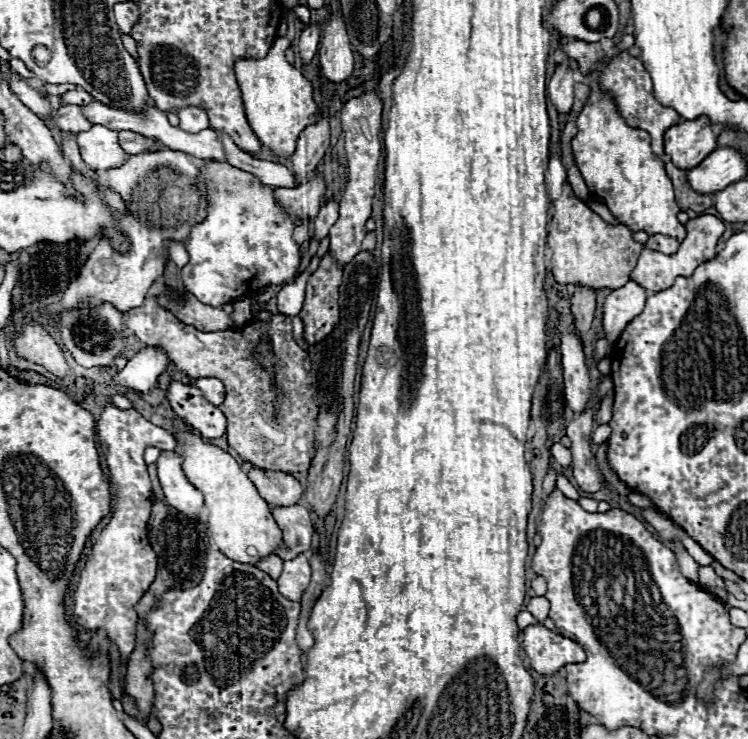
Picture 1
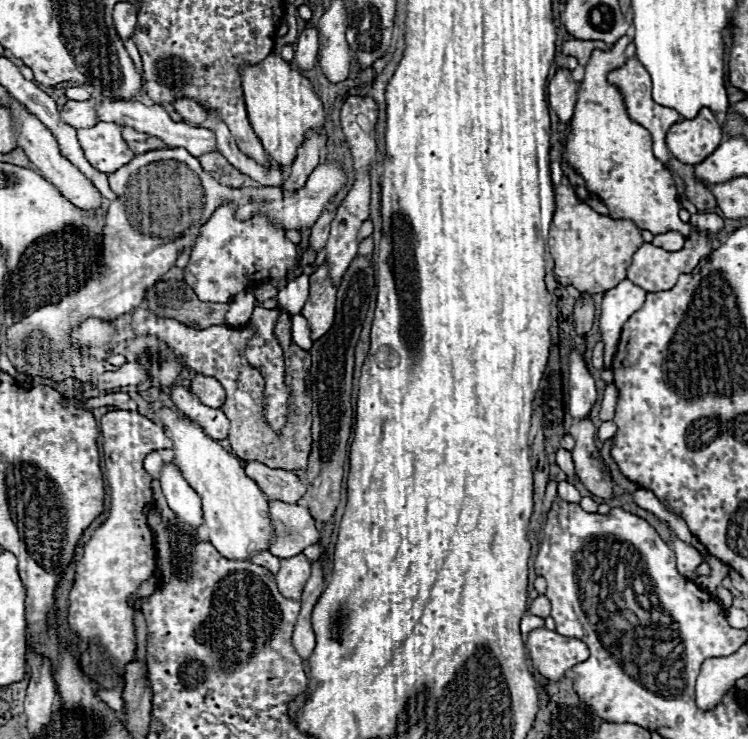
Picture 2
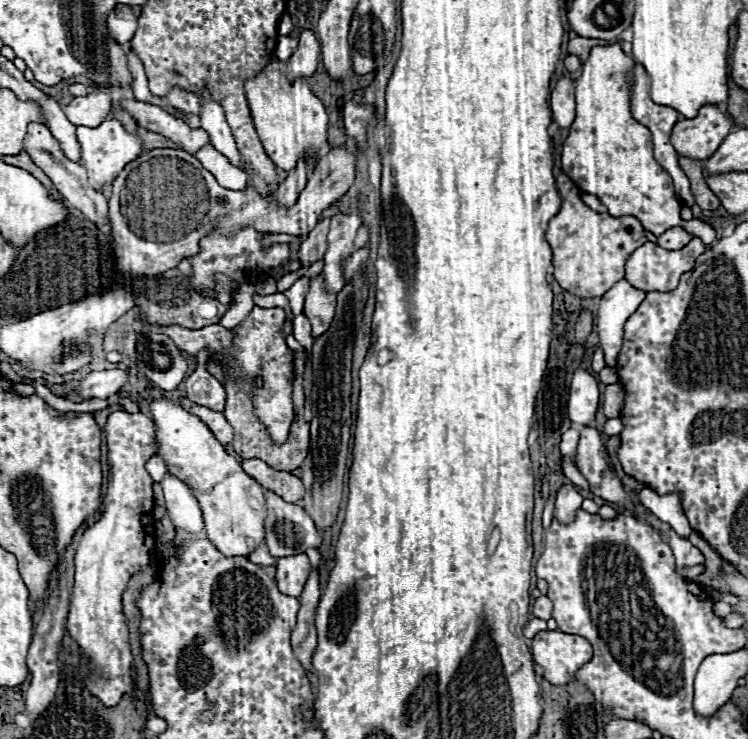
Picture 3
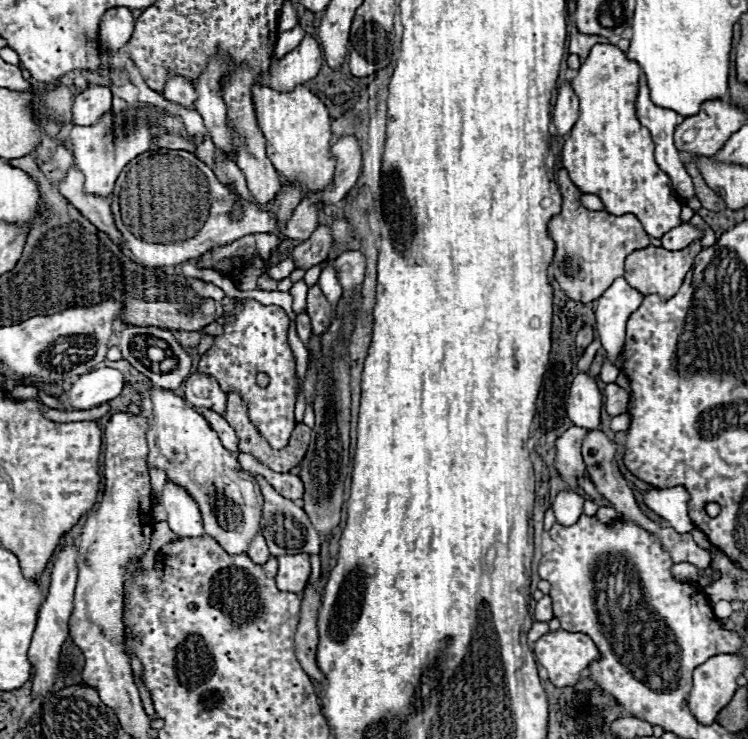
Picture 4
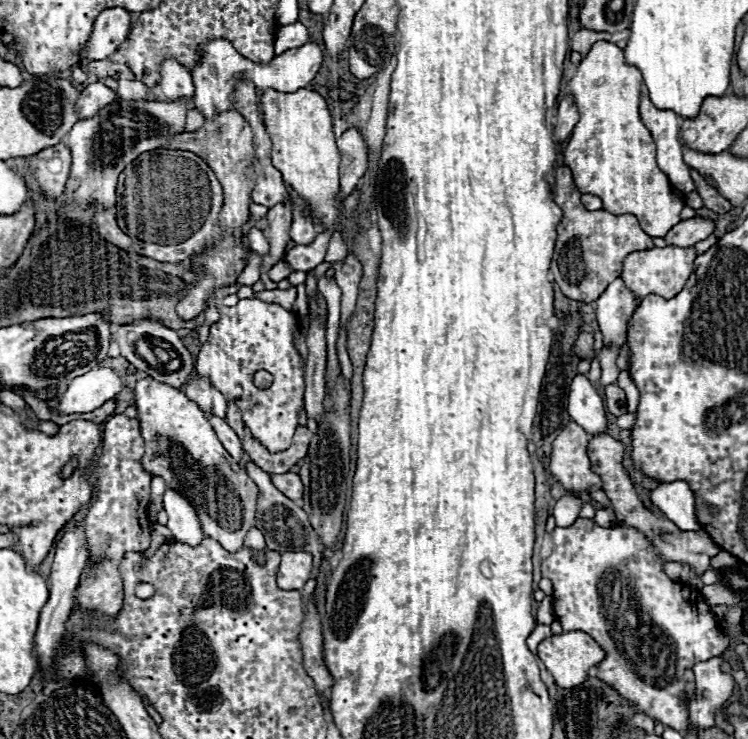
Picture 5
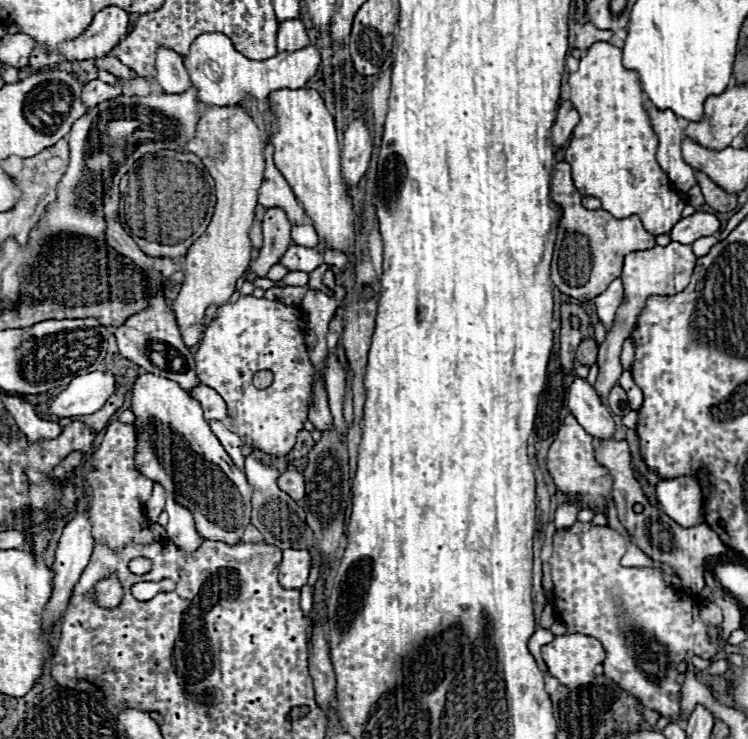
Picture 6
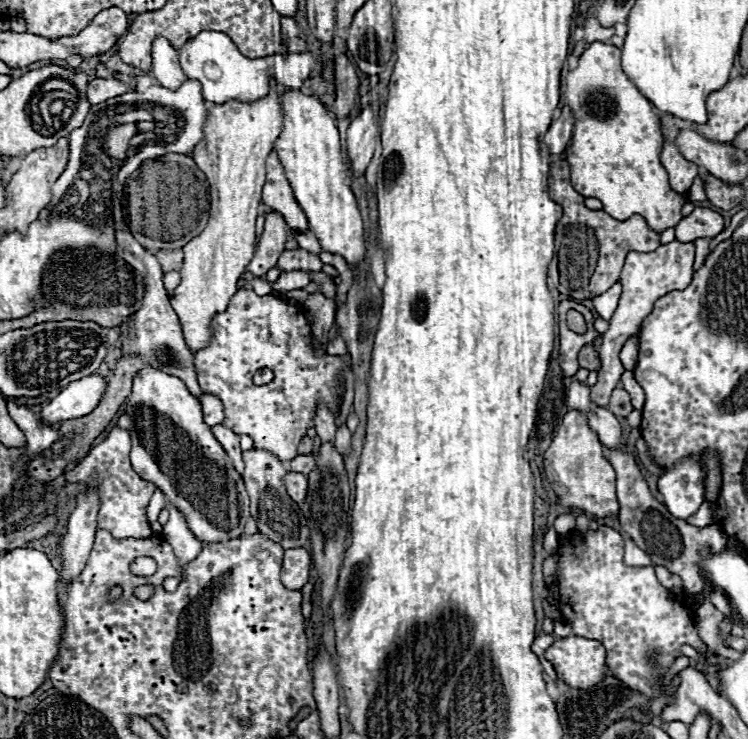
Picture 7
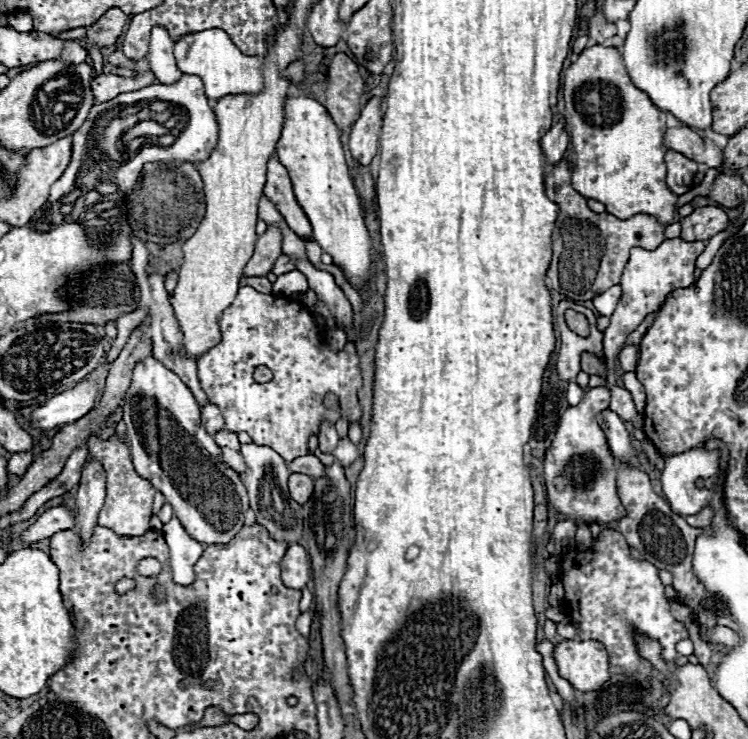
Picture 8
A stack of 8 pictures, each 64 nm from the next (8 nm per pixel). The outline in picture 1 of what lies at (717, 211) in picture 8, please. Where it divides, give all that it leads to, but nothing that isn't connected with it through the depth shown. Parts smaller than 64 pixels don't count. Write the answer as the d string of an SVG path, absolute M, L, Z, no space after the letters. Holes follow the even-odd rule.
M654 234L654 236L650 236L650 240L646 242L646 246L652 248L652 250L658 250L658 252L666 252L666 254L670 254L670 252L676 252L676 250L680 248L680 242L674 240L674 238L670 238L670 236Z

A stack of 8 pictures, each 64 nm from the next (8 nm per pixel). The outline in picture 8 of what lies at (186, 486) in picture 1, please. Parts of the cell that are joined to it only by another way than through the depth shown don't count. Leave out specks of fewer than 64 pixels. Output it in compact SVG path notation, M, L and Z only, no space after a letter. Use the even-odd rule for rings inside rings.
M176 516L168 524L164 524L162 532L170 546L170 566L174 572L174 582L180 586L190 586L194 582L194 564L202 556L204 546L186 534Z

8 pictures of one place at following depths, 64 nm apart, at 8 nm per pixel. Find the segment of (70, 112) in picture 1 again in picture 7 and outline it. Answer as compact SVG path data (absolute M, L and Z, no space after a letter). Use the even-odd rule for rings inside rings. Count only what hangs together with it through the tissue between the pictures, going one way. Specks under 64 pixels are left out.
M96 78L88 84L88 100L90 100L90 104L100 104L100 102L106 102L114 96L124 94L124 92L130 92L130 90L134 90L134 86L124 84L116 78L108 78L108 80Z

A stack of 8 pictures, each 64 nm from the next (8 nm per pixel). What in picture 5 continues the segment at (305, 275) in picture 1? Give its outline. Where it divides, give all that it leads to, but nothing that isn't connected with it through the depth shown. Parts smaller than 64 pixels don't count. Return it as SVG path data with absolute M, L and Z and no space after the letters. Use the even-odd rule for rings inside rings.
M304 284L297 286L298 296L296 299L296 304L294 304L294 309L300 316L306 316L308 314L308 300L306 296L306 288Z

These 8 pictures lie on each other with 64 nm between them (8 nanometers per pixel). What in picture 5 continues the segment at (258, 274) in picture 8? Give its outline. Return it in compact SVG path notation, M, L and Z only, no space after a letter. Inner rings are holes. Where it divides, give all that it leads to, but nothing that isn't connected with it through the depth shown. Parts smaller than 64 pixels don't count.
M292 200L292 206L288 204L276 204L268 210L266 214L266 228L264 228L264 236L270 244L268 254L262 256L262 266L260 266L260 279L265 284L266 289L272 290L277 288L277 284L272 282L268 276L268 270L278 264L284 256L284 250L290 242L290 224L292 224L292 210L296 200Z

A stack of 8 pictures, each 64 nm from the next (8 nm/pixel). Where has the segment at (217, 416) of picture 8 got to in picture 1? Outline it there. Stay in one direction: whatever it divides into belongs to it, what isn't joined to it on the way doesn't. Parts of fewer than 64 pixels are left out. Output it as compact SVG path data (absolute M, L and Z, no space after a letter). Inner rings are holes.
M196 378L194 386L202 390L202 394L206 396L206 400L210 400L210 404L220 406L224 402L224 384L218 378Z

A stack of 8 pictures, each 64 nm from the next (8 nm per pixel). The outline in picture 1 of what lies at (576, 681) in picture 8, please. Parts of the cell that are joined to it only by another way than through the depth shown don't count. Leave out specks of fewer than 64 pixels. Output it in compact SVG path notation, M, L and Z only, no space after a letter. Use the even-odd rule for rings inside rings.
M534 624L524 630L522 646L530 658L532 668L548 676L554 676L566 664L578 664L586 660L586 652L578 642L554 634L542 624Z

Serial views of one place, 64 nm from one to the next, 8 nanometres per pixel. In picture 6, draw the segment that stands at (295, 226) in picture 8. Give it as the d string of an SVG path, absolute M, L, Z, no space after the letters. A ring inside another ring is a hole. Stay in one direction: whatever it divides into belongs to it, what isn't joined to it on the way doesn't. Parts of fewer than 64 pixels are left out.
M268 144L266 146L266 170L264 170L264 182L260 188L260 196L258 202L264 208L282 208L288 214L288 220L294 224L304 224L306 222L306 214L302 218L302 208L296 202L292 188L288 186L288 182L284 180L284 176L280 174L280 170L274 164L274 148Z

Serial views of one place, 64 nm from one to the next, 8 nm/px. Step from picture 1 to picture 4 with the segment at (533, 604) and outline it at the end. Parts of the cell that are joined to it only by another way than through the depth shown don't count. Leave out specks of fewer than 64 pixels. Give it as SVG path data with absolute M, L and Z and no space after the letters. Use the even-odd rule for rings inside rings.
M544 596L542 600L538 600L534 616L536 616L536 620L546 620L546 622L550 622L554 618L552 616L552 600L550 600L550 596Z

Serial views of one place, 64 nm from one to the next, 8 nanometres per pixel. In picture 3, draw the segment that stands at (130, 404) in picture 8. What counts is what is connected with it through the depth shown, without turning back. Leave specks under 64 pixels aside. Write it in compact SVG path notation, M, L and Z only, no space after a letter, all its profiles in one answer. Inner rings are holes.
M158 398L150 402L150 414L156 426L156 450L154 454L160 456L168 468L170 474L174 474L178 480L182 480L198 498L202 514L204 514L204 526L208 538L214 542L214 546L224 556L248 556L262 540L264 540L264 518L266 518L266 498L262 486L248 476L240 462L226 452L226 448L214 438L210 428L194 414L186 412L178 400L172 398Z

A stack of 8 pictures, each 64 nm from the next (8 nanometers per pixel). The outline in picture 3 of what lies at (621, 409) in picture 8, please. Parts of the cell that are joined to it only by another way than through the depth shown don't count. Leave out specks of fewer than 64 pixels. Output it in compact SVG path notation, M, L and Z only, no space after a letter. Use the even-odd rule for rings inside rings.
M610 384L604 390L604 414L606 418L618 418L624 404L624 388L620 384Z

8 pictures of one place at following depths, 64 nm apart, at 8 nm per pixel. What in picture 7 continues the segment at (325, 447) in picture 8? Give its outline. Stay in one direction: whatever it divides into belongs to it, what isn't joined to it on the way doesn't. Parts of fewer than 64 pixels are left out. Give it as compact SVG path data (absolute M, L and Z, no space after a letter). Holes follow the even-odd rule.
M320 406L320 408L318 408L318 414L314 416L314 428L316 428L316 432L318 432L322 444L334 442L334 436L336 436L334 416L332 416L324 406Z

